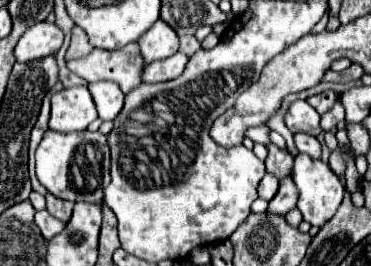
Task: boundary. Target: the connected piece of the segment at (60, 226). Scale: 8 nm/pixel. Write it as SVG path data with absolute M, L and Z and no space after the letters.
M38 210L38 212L36 212L36 224L38 224L38 228L40 228L40 232L42 232L42 236L44 236L46 240L50 240L52 236L56 236L58 232L64 230L64 222L56 220L56 218L54 218L52 214L48 214L46 210Z

